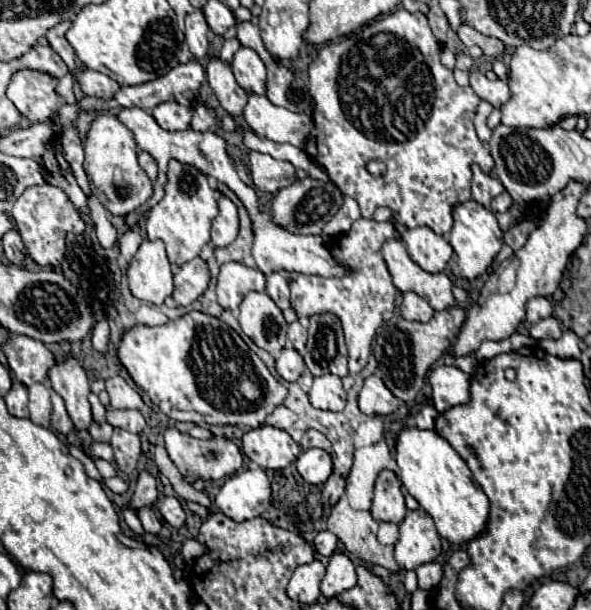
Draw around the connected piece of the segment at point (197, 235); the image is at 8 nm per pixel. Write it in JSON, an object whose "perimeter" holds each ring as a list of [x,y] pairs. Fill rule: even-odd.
{"perimeter":[[[169,162],[167,176],[169,182],[163,200],[147,214],[147,236],[149,240],[161,240],[165,244],[171,264],[183,266],[185,262],[197,258],[203,246],[209,242],[211,222],[217,216],[217,200],[207,178],[191,166],[181,166],[181,162]],[[185,176],[189,176],[191,180],[185,180]]]}

